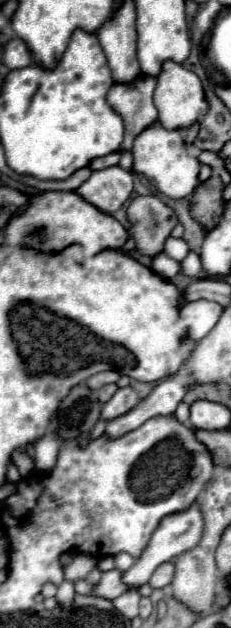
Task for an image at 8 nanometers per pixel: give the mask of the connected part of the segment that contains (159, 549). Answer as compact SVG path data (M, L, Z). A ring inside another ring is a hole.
M197 503L191 505L187 511L173 513L173 515L169 515L169 517L165 517L165 519L161 521L161 525L157 527L157 531L153 533L153 537L151 537L149 545L145 547L143 555L137 559L137 563L135 563L131 569L123 571L121 581L123 581L129 589L137 589L137 587L145 585L145 583L149 581L149 577L153 575L153 571L155 571L161 563L171 561L173 557L177 557L177 555L181 555L181 553L193 549L193 545L197 545L197 541L201 539L201 529L203 529L203 517L201 517L201 511L197 509Z

